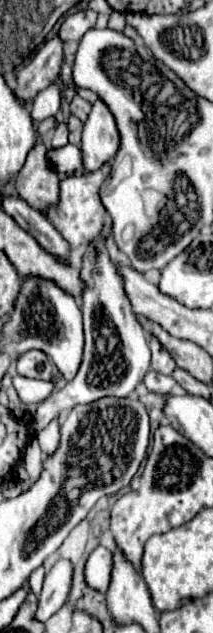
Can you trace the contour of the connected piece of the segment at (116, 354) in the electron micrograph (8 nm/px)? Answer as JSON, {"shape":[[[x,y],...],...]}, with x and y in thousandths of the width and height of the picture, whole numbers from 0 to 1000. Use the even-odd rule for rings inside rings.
{"shape":[[[427,379],[380,417],[390,458],[390,515],[399,515],[399,559],[362,594],[258,616],[202,638],[183,638],[136,664],[155,686],[183,686],[239,664],[286,660],[362,638],[427,638],[484,626],[606,626],[634,610],[671,600],[700,585],[700,543],[690,528],[662,518],[653,506],[624,496],[615,477],[577,458],[577,439],[549,427],[549,417],[521,411],[493,379]]]}

